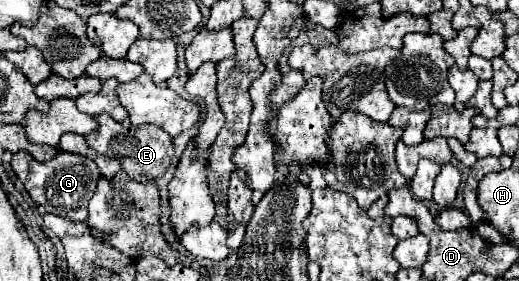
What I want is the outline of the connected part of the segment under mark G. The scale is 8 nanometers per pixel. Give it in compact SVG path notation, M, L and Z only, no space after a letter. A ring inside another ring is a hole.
M59 151L51 161L39 163L39 161L29 161L29 175L33 175L33 183L25 185L29 191L31 199L45 207L47 213L55 213L59 217L67 217L69 221L85 221L87 219L87 203L95 193L97 179L99 179L99 167L95 165L93 159L83 157L83 155L73 155Z

